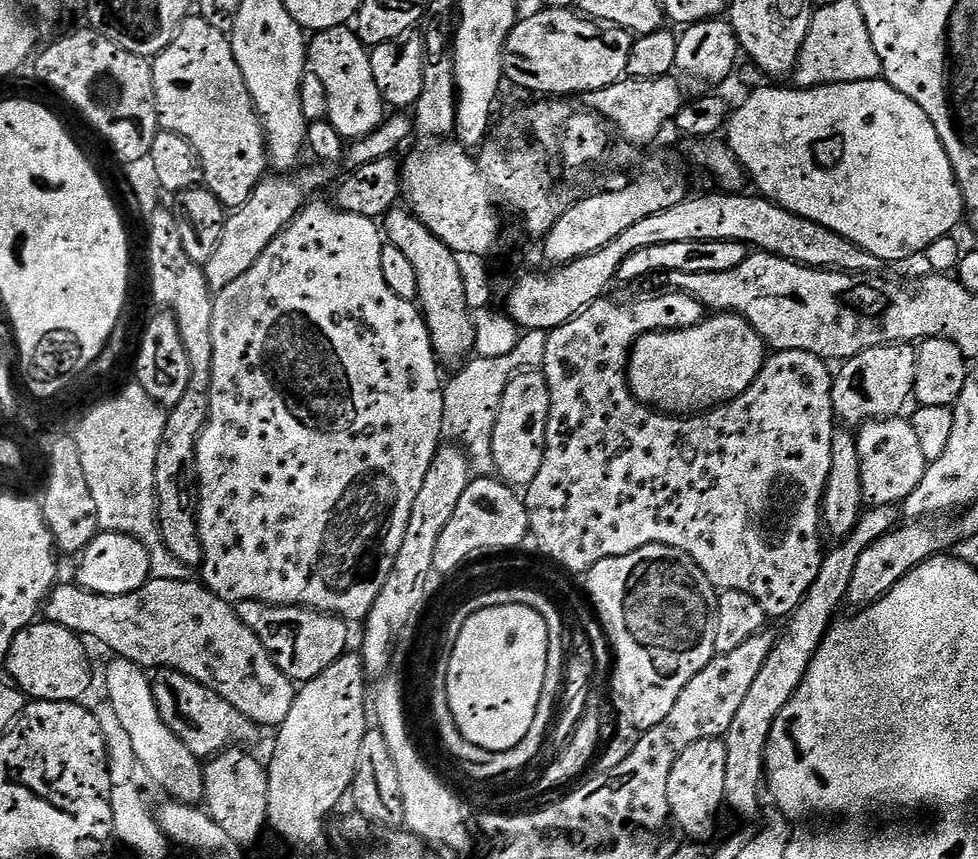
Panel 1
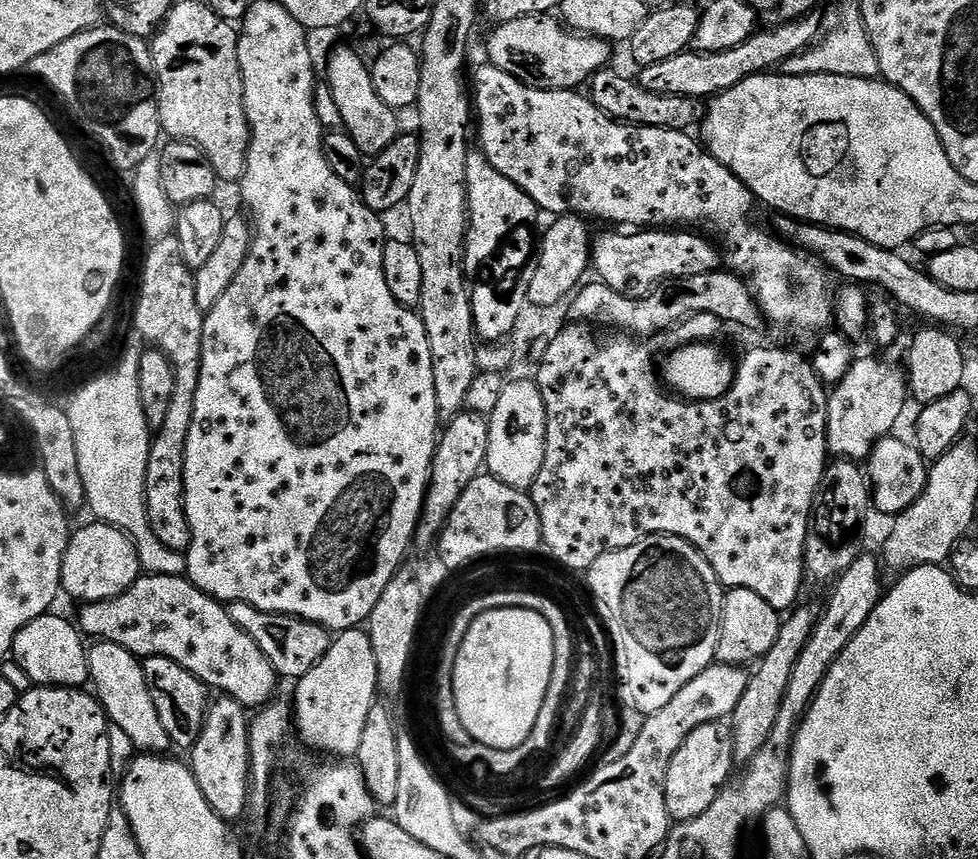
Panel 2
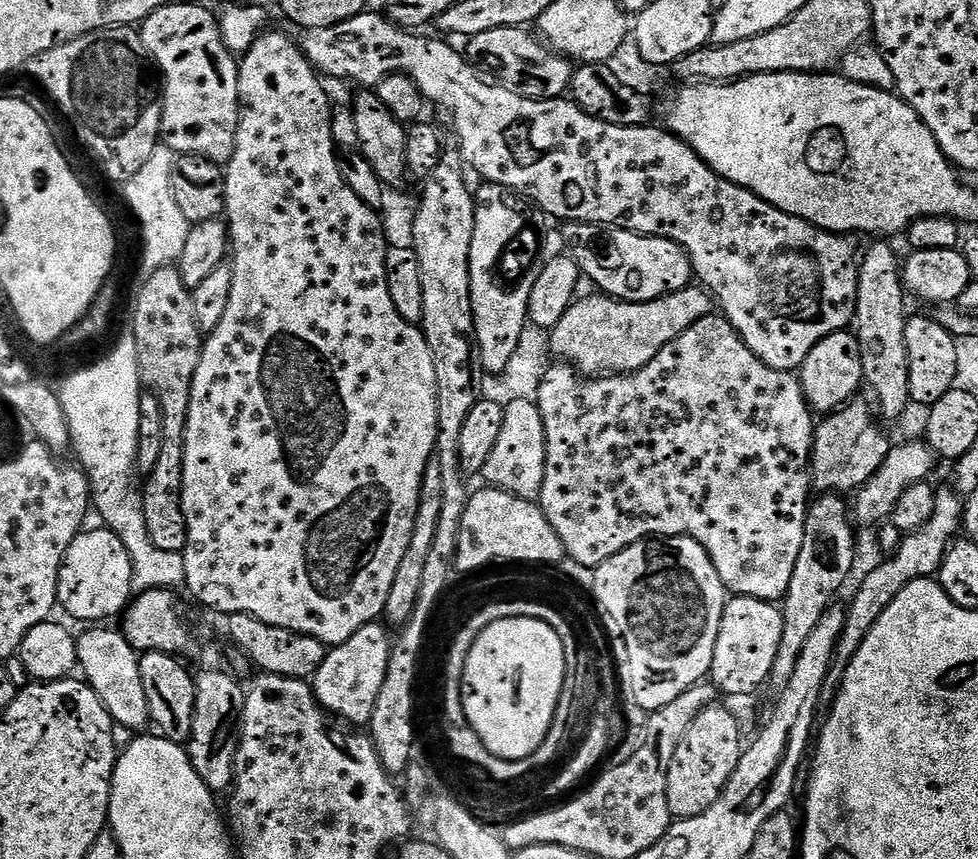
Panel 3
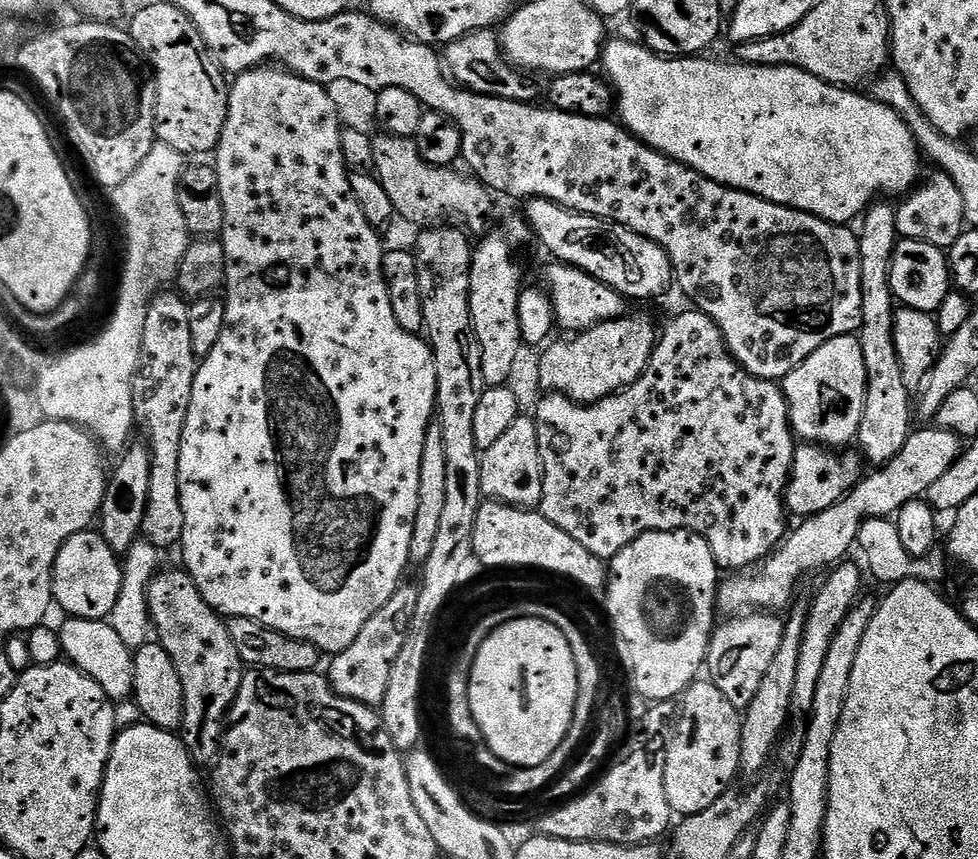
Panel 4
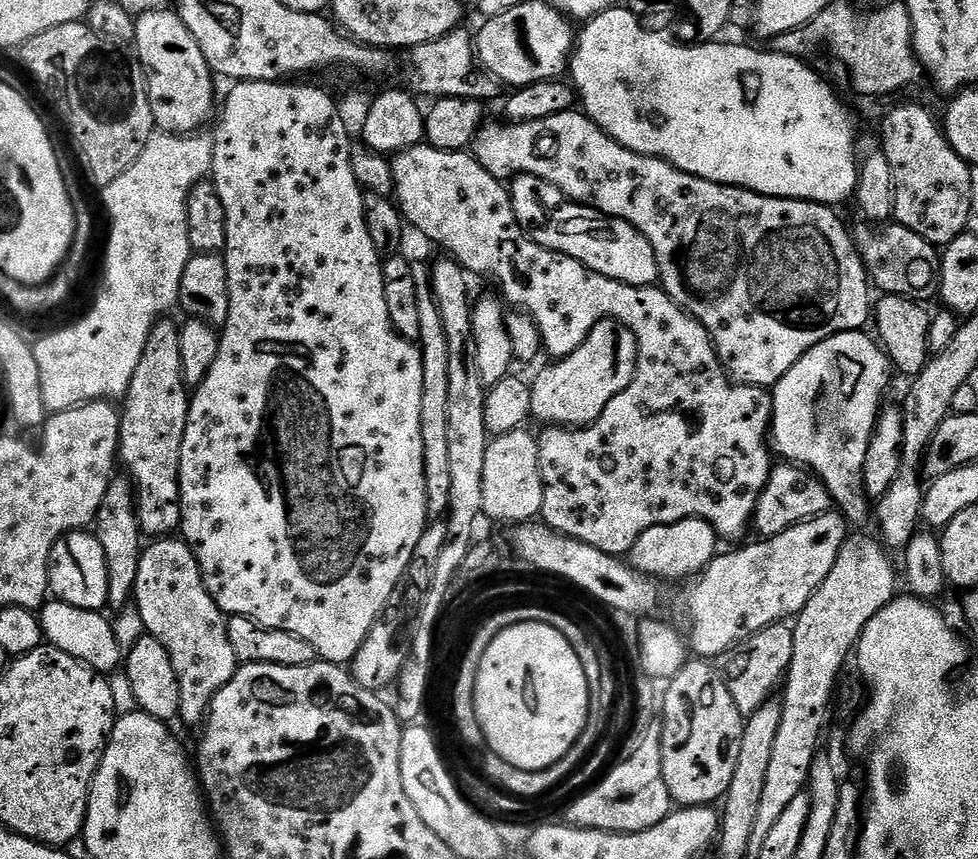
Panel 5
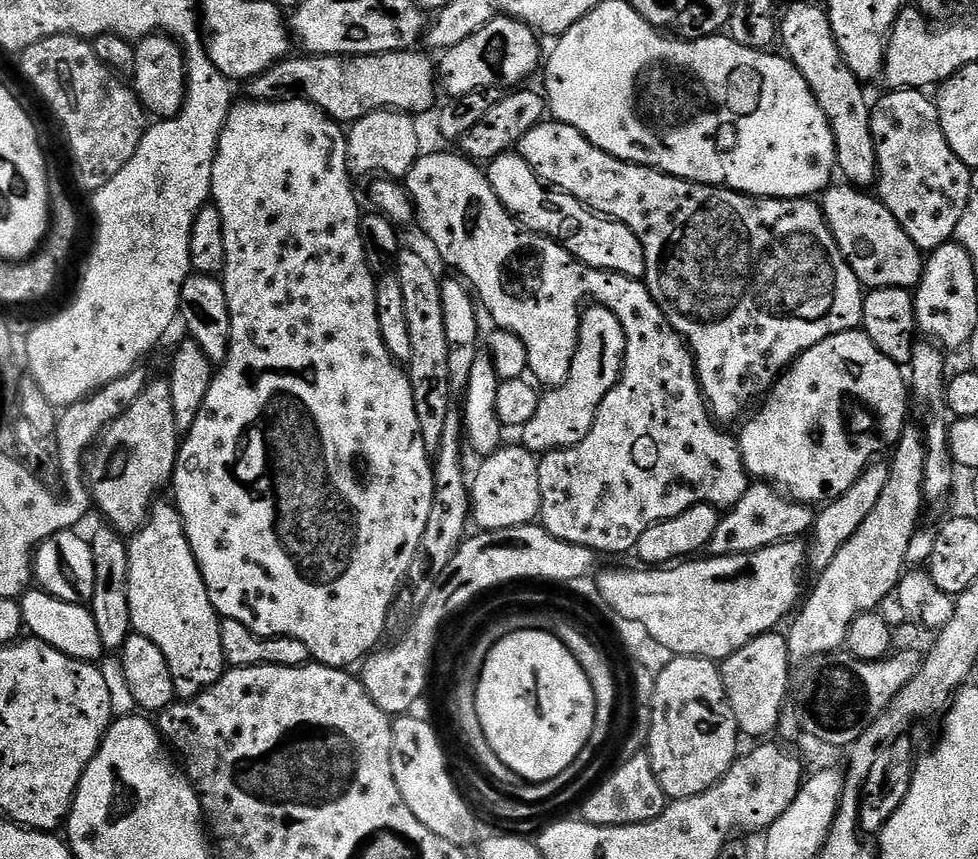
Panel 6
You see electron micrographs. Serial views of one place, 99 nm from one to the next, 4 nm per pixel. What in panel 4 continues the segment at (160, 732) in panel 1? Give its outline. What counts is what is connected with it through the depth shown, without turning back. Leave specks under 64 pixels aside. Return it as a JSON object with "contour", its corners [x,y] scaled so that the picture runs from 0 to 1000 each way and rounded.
{"contour":[[[70,719],[66,723],[66,726],[59,731],[64,763],[73,772],[77,773],[87,787],[96,789],[96,794],[100,794],[100,799],[104,799],[104,803],[115,816],[130,816],[135,810],[135,786],[137,785],[137,775],[135,774],[136,756],[130,754],[126,750],[125,743],[121,743],[121,738],[110,728],[109,722]]]}

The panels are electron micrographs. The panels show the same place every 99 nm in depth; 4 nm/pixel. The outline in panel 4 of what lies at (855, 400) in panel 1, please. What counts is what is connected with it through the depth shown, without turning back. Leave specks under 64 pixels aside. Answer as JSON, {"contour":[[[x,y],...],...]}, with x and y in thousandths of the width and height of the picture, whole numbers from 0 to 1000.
{"contour":[[[817,518],[803,573],[805,595],[809,600],[814,598],[816,603],[834,601],[866,577],[877,565],[883,552],[882,534],[876,527],[875,530],[869,527],[850,526],[839,518]]]}

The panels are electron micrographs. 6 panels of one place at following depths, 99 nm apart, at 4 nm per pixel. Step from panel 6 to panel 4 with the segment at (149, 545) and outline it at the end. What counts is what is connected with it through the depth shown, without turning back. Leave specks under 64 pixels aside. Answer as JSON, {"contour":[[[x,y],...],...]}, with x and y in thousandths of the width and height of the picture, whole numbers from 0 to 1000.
{"contour":[[[165,664],[151,683],[151,716],[155,719],[158,744],[174,761],[182,789],[186,789],[188,830],[183,851],[189,873],[201,891],[220,891],[233,828],[247,799],[252,774],[233,737],[230,718],[207,696],[198,673],[191,664]]]}

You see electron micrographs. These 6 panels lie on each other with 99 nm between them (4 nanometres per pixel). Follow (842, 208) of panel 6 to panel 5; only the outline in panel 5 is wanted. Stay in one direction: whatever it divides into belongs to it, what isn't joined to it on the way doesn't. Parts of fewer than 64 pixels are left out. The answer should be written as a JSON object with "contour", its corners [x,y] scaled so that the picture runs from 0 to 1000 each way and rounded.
{"contour":[[[879,258],[873,265],[875,291],[888,315],[888,325],[901,336],[901,341],[909,345],[924,345],[928,349],[944,350],[949,339],[954,339],[959,326],[959,289],[947,282],[947,277],[939,277],[930,268],[926,268],[915,258],[903,263],[892,264]]]}

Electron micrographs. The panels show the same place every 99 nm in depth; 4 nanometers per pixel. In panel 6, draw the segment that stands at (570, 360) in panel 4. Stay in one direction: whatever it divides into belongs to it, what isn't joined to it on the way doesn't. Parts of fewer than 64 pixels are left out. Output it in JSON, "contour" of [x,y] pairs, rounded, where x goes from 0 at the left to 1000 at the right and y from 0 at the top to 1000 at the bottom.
{"contour":[[[606,353],[604,357],[598,357],[593,366],[593,386],[582,438],[573,448],[561,451],[553,460],[546,487],[531,499],[531,516],[541,526],[555,529],[591,519],[591,515],[603,505],[611,473],[616,473],[622,455],[634,444],[640,407],[636,375],[632,375],[632,370],[628,370],[628,366],[613,354]]]}

